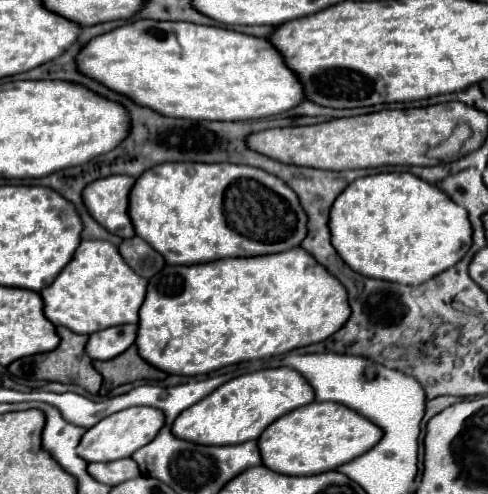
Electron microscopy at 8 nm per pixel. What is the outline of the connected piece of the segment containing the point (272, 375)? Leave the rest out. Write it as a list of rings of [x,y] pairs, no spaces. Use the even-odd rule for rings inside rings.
[[[292,368],[260,370],[232,378],[230,382],[208,394],[208,398],[202,398],[200,402],[184,410],[172,424],[172,434],[204,446],[240,444],[256,440],[274,420],[310,402],[314,402],[314,390],[300,376],[300,372]]]

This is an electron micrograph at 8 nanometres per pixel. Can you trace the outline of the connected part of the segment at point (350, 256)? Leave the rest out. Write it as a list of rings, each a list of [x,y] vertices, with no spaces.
[[[410,172],[372,174],[352,182],[330,210],[332,246],[358,274],[368,278],[424,284],[452,268],[472,246],[472,226],[462,206]]]

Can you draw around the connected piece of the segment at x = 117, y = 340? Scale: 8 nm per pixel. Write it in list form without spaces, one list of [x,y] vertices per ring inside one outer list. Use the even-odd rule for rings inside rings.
[[[136,324],[112,326],[90,334],[86,352],[92,360],[112,360],[128,350],[136,340]]]

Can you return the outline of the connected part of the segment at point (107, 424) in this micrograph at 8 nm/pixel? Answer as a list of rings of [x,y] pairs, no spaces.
[[[142,406],[126,408],[104,418],[104,422],[98,422],[96,426],[92,426],[92,430],[86,430],[84,438],[80,440],[78,454],[86,462],[112,462],[120,458],[130,458],[138,448],[152,442],[152,438],[156,438],[162,426],[164,426],[164,414],[160,414],[160,410],[142,408]]]

